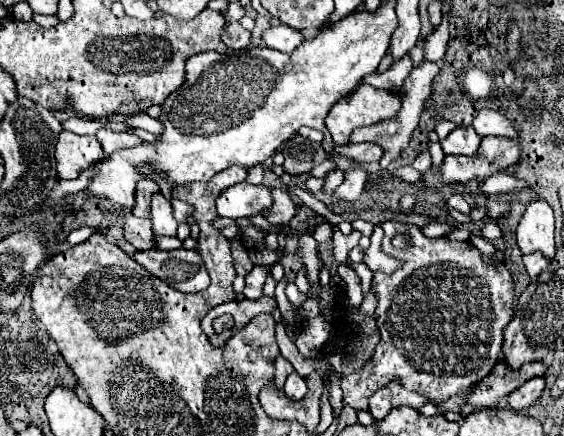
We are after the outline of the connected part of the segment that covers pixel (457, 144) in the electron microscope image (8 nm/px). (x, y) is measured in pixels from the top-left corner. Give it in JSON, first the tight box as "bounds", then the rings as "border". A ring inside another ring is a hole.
{"bounds":[441,126,481,154],"border":[[[463,126],[453,130],[447,138],[441,140],[441,148],[445,154],[475,154],[481,144],[479,134],[473,130],[473,126]]]}

